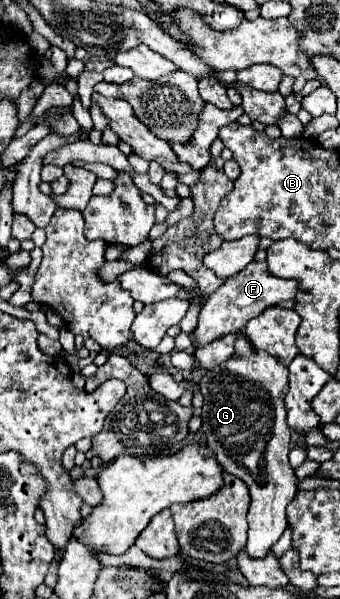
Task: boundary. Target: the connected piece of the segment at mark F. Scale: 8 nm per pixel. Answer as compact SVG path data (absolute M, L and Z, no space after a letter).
M252 261L250 267L242 269L238 275L232 275L212 295L208 295L208 299L204 301L204 305L200 309L198 327L192 337L198 345L206 345L228 333L238 333L246 327L246 323L252 317L258 317L264 309L268 309L280 301L294 299L296 291L298 291L298 281L270 275L264 261Z

